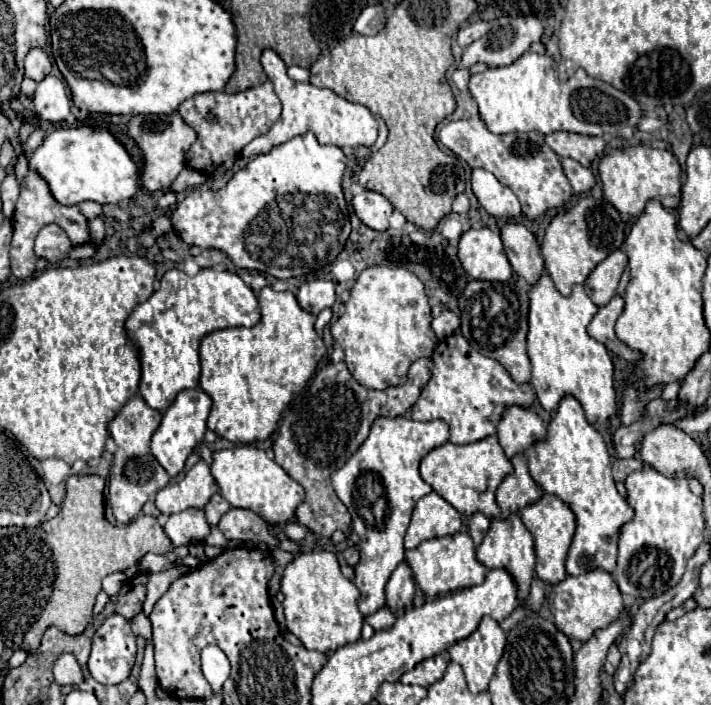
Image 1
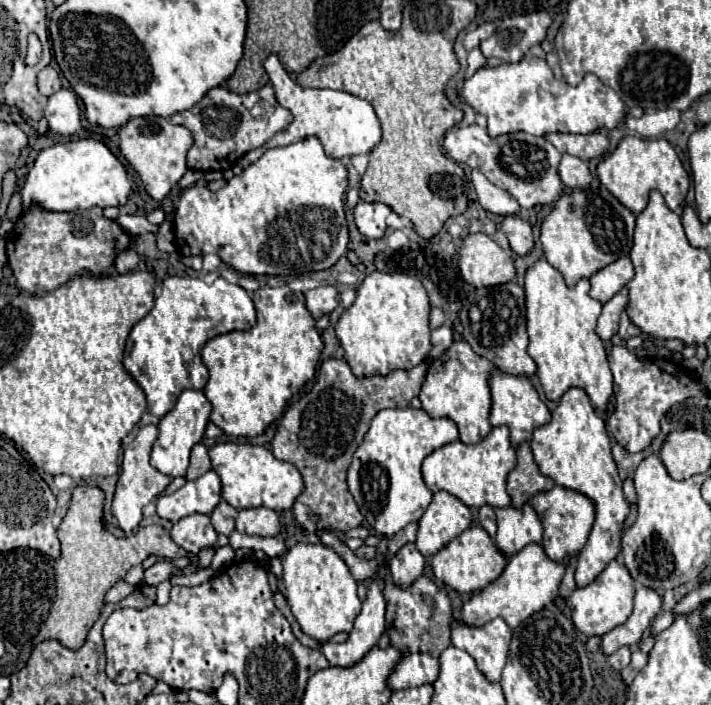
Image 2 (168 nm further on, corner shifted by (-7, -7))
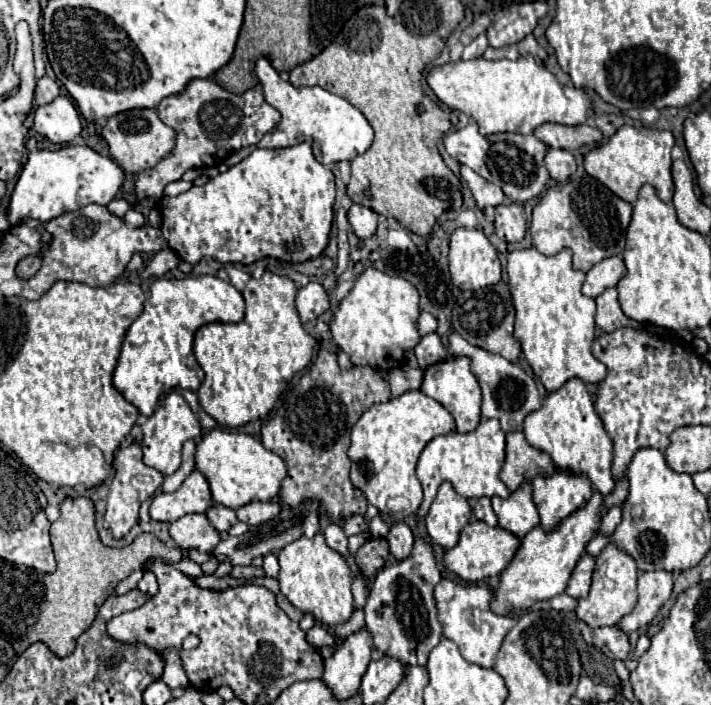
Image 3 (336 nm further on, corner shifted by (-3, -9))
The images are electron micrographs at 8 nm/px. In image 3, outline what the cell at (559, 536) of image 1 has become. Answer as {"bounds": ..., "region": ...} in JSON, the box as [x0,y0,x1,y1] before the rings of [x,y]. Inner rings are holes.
{"bounds":[531,470,593,532],"region":[[[555,470],[551,478],[537,476],[531,482],[533,502],[541,516],[541,528],[551,532],[567,516],[583,508],[593,496],[591,482],[585,476],[565,474]]]}

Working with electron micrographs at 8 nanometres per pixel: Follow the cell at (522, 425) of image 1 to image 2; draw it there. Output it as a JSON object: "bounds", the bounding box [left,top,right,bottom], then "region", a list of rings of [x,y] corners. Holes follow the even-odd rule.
{"bounds":[489,370,551,448],"region":[[[497,370],[495,374],[489,376],[489,388],[491,388],[489,422],[491,422],[491,426],[507,426],[511,430],[513,448],[517,448],[521,442],[531,440],[533,430],[551,420],[549,408],[541,402],[537,390],[533,388],[533,384],[529,382],[527,376],[513,376],[513,374]]]}

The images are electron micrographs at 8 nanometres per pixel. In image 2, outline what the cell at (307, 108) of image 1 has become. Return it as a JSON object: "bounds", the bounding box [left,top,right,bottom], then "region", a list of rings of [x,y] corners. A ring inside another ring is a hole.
{"bounds":[239,54,381,168],"region":[[[271,54],[265,60],[265,70],[269,74],[269,80],[273,84],[275,90],[275,98],[283,108],[289,108],[293,114],[293,122],[287,126],[285,132],[277,132],[269,142],[265,142],[261,148],[247,152],[239,164],[243,168],[247,168],[249,164],[253,164],[267,148],[275,148],[275,146],[287,146],[293,142],[299,142],[307,136],[317,136],[325,148],[325,154],[331,158],[343,158],[343,156],[357,156],[357,154],[369,154],[381,140],[381,124],[375,116],[373,106],[363,100],[357,98],[349,92],[343,90],[315,90],[315,88],[301,88],[299,84],[295,84],[289,74],[285,72],[285,68],[281,66],[279,58],[275,54]]]}

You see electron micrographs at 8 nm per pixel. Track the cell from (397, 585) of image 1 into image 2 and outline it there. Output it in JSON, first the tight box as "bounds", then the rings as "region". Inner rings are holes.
{"bounds":[389,542,425,588],"region":[[[413,542],[405,544],[389,562],[393,582],[399,584],[401,588],[407,588],[413,580],[417,580],[423,574],[425,568],[425,558],[419,554]]]}

